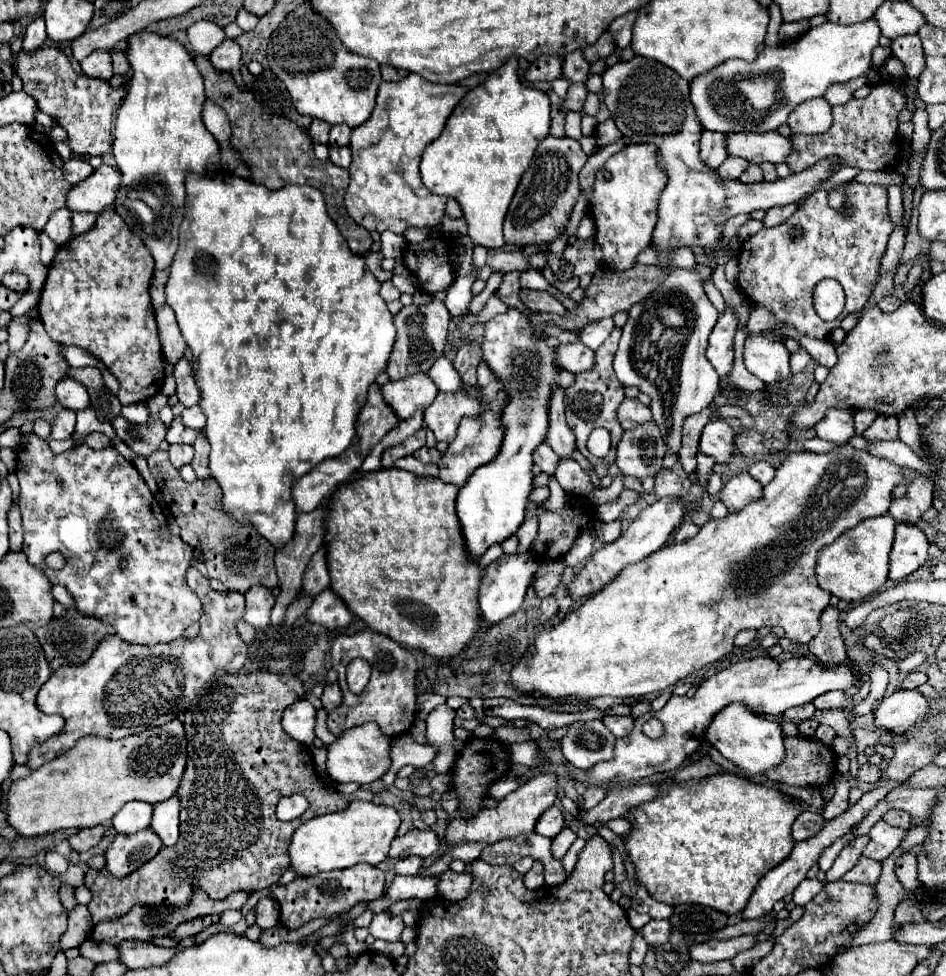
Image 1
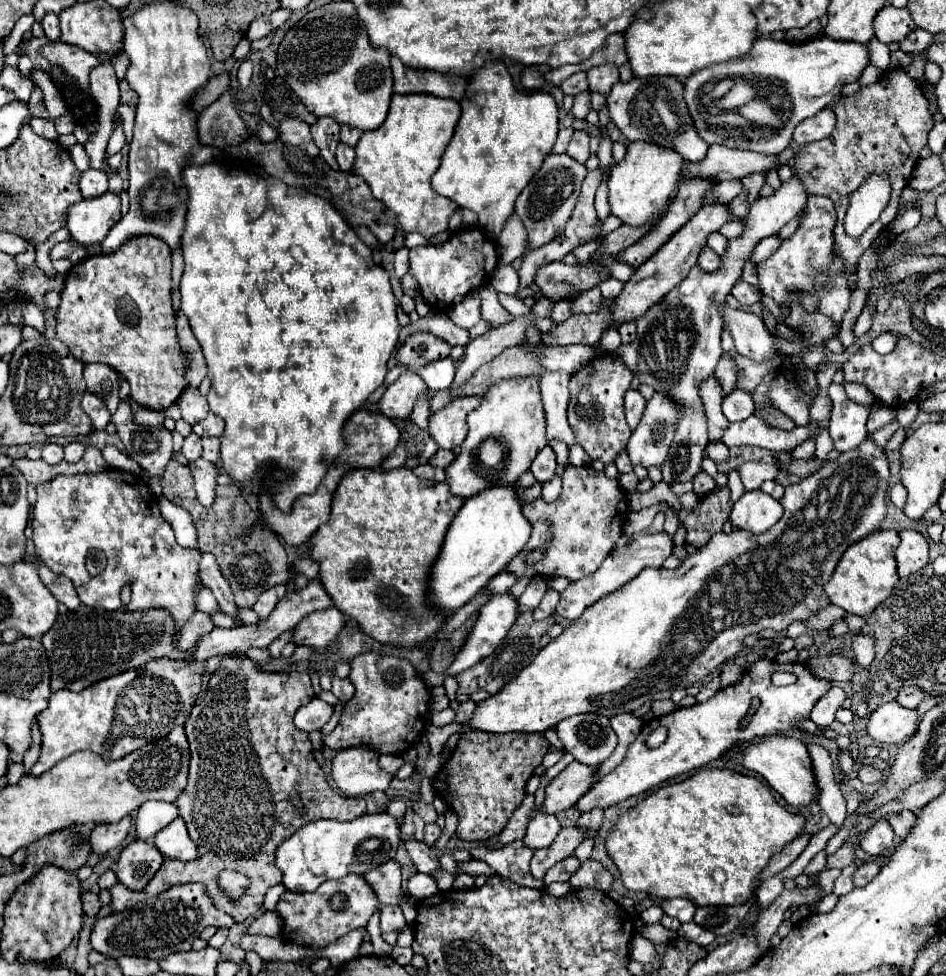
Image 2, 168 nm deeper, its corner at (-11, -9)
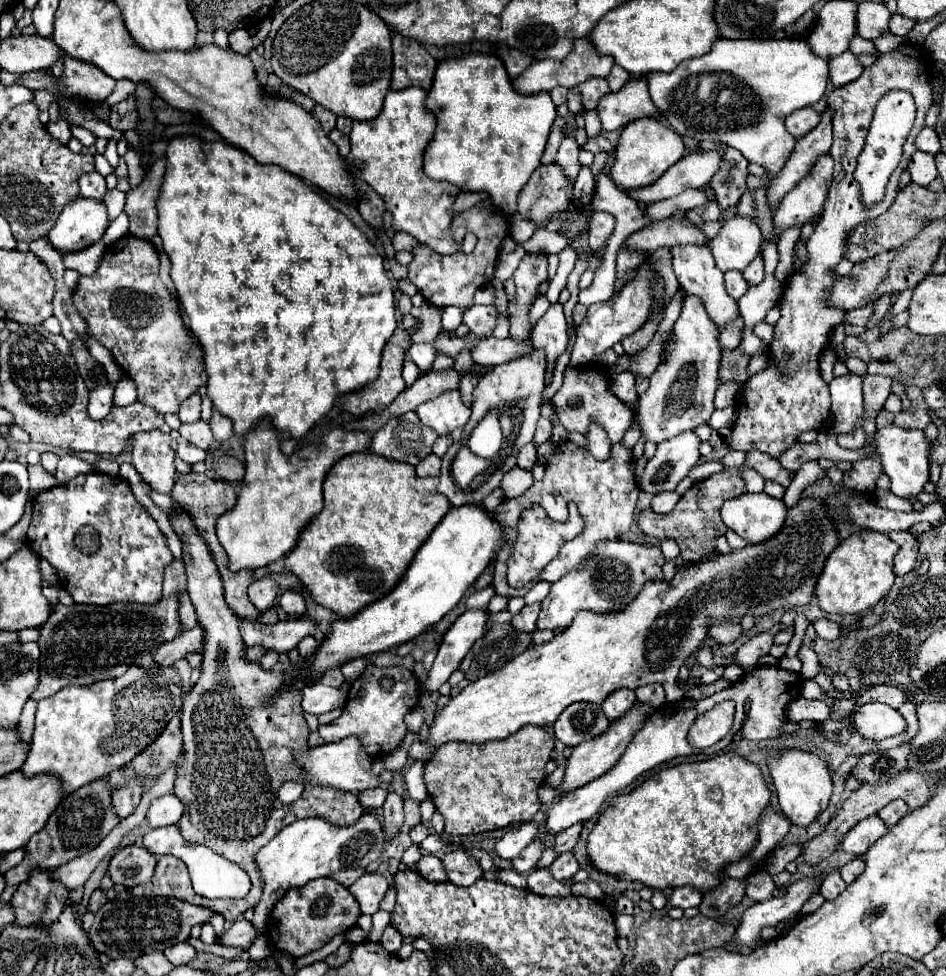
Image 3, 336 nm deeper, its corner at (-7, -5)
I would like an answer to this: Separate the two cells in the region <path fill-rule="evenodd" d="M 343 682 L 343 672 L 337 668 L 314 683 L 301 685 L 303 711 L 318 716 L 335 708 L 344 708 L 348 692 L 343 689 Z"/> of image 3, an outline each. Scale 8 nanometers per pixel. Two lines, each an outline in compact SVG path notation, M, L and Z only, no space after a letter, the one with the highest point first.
M340 668L325 673L324 676L320 676L318 680L320 683L323 683L323 685L337 688L343 688L343 682L345 682L343 672L340 671Z
M319 680L301 685L301 695L303 711L317 716L335 708L344 708L348 698L347 689L323 685Z

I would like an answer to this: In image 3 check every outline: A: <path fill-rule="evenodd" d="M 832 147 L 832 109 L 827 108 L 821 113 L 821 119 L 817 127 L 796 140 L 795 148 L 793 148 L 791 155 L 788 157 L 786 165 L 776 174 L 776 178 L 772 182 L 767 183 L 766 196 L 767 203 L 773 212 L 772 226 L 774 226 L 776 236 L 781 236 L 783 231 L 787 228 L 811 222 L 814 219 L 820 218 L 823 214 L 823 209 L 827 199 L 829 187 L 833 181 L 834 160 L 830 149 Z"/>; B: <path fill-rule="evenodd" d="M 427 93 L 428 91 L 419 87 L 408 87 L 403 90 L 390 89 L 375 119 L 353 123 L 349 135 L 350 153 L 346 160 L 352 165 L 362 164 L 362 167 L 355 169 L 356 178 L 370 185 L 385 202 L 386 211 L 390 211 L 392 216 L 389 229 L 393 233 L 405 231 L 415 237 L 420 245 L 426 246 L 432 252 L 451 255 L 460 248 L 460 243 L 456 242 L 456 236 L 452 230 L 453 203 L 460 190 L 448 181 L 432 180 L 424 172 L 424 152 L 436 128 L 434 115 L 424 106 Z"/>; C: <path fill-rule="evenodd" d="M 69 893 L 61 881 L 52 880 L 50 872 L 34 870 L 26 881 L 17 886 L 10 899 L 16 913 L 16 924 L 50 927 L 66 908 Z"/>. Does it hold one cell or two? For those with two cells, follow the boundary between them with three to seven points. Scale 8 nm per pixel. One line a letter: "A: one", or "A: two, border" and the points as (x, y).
A: two, border (829, 152), (824, 152), (814, 161), (809, 172), (773, 209)
B: one
C: one

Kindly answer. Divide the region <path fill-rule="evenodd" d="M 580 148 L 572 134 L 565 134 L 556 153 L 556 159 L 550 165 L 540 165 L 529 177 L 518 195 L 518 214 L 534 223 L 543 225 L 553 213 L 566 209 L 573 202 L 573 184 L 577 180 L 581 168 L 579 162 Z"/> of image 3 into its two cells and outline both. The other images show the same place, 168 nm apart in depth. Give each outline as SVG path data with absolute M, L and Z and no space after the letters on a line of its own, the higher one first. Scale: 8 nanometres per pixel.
M565 134L559 149L557 150L554 162L558 167L563 169L565 178L571 184L575 184L581 168L578 159L579 153L580 148L578 147L577 141L575 141L575 137L572 134Z
M555 162L540 165L529 177L518 195L518 214L543 225L553 213L573 202L573 184L565 178Z

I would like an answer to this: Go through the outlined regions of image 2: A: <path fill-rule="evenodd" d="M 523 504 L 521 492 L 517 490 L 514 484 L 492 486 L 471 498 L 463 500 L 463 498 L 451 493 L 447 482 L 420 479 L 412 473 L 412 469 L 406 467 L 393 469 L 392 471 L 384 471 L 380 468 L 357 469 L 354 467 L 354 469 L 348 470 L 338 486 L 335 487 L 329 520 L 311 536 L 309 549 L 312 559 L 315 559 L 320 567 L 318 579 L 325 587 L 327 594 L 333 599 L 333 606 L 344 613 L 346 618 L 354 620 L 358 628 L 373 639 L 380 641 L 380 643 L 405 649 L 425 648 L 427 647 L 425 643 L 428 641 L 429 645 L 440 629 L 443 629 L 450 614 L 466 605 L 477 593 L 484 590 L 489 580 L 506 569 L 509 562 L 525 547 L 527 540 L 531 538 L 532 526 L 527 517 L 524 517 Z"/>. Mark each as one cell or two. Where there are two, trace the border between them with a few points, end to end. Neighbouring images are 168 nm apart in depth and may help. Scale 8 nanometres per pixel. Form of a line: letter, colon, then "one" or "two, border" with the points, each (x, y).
A: two, border (464, 500), (448, 526), (440, 551), (430, 570), (428, 584), (429, 602), (449, 614)

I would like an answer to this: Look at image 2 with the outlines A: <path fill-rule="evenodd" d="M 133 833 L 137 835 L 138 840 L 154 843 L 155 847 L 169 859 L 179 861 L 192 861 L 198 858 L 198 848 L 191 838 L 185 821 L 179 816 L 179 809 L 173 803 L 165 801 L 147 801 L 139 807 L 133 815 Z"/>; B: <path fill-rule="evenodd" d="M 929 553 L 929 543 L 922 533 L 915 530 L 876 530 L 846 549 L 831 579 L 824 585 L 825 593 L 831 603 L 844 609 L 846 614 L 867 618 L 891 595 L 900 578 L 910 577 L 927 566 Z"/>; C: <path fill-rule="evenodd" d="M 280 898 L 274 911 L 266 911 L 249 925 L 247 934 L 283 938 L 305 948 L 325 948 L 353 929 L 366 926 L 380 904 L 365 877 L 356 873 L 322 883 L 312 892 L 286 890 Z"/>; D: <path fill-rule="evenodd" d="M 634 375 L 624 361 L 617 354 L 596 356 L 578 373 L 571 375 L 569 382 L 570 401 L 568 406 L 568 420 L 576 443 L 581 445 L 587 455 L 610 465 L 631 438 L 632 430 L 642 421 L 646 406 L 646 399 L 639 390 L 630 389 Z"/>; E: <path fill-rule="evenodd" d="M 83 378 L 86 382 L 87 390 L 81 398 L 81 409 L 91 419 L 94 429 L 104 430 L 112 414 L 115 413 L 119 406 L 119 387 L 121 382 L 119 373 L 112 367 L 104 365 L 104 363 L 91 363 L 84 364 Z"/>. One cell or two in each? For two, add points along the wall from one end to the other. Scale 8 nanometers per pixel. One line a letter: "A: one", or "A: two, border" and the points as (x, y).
A: two, border (178, 816), (166, 824), (151, 840)
B: two, border (899, 532), (899, 542), (894, 553), (895, 566), (899, 578)
C: two, border (274, 909), (283, 922), (282, 937)
D: two, border (629, 387), (623, 397), (623, 407), (625, 422), (632, 429)
E: two, border (86, 392), (94, 393), (111, 414)

